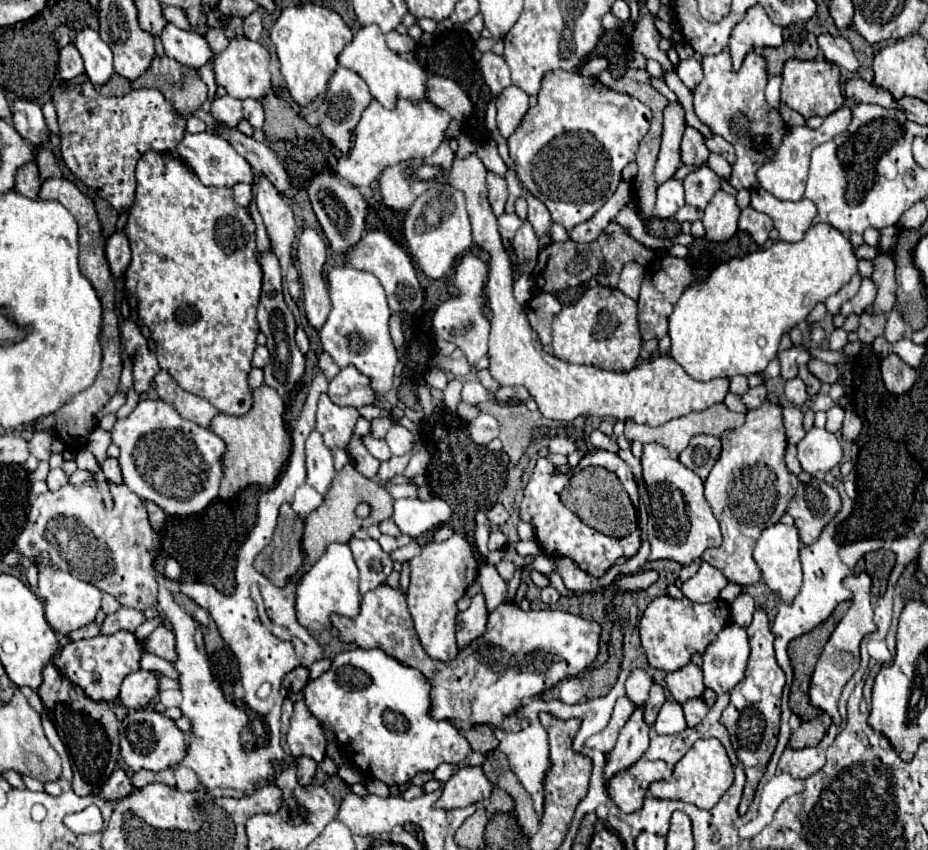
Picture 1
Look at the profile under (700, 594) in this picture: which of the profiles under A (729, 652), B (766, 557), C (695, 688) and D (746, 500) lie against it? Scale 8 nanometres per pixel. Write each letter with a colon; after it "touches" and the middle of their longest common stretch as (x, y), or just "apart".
A: apart
B: apart
C: apart
D: touches (716, 568)

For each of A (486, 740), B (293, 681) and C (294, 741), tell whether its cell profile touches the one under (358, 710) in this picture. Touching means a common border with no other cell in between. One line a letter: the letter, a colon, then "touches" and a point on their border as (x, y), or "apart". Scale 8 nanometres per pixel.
A: touches (466, 740)
B: touches (303, 686)
C: touches (310, 712)

